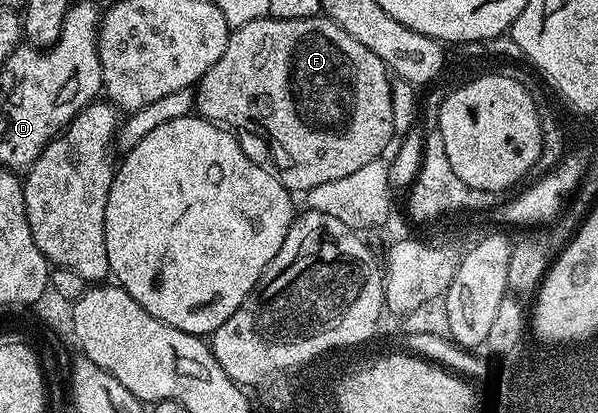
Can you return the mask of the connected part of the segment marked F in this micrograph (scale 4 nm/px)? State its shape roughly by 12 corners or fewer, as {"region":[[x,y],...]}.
{"region":[[327,16],[250,20],[199,117],[272,145],[290,192],[394,138],[384,62]]}

